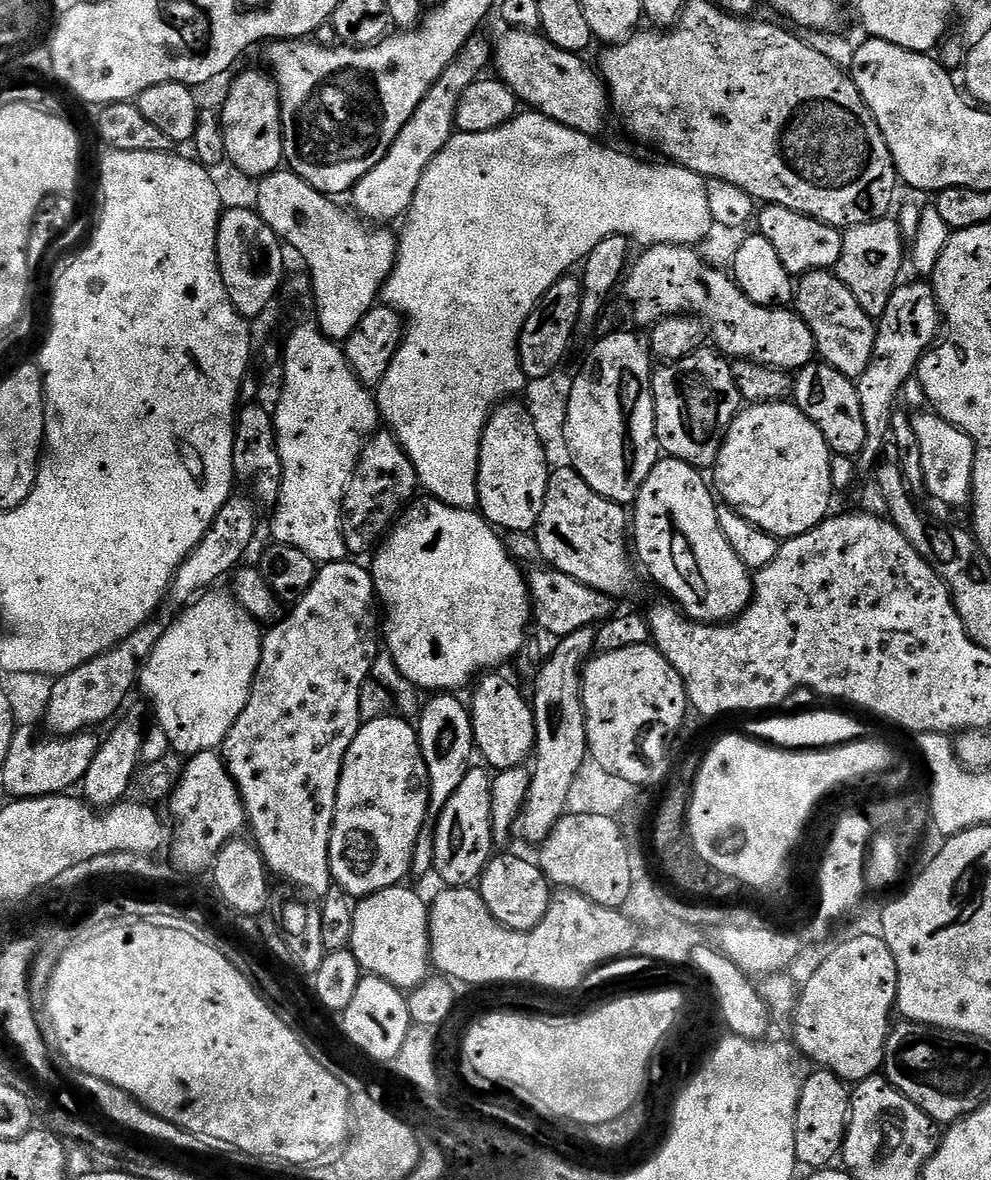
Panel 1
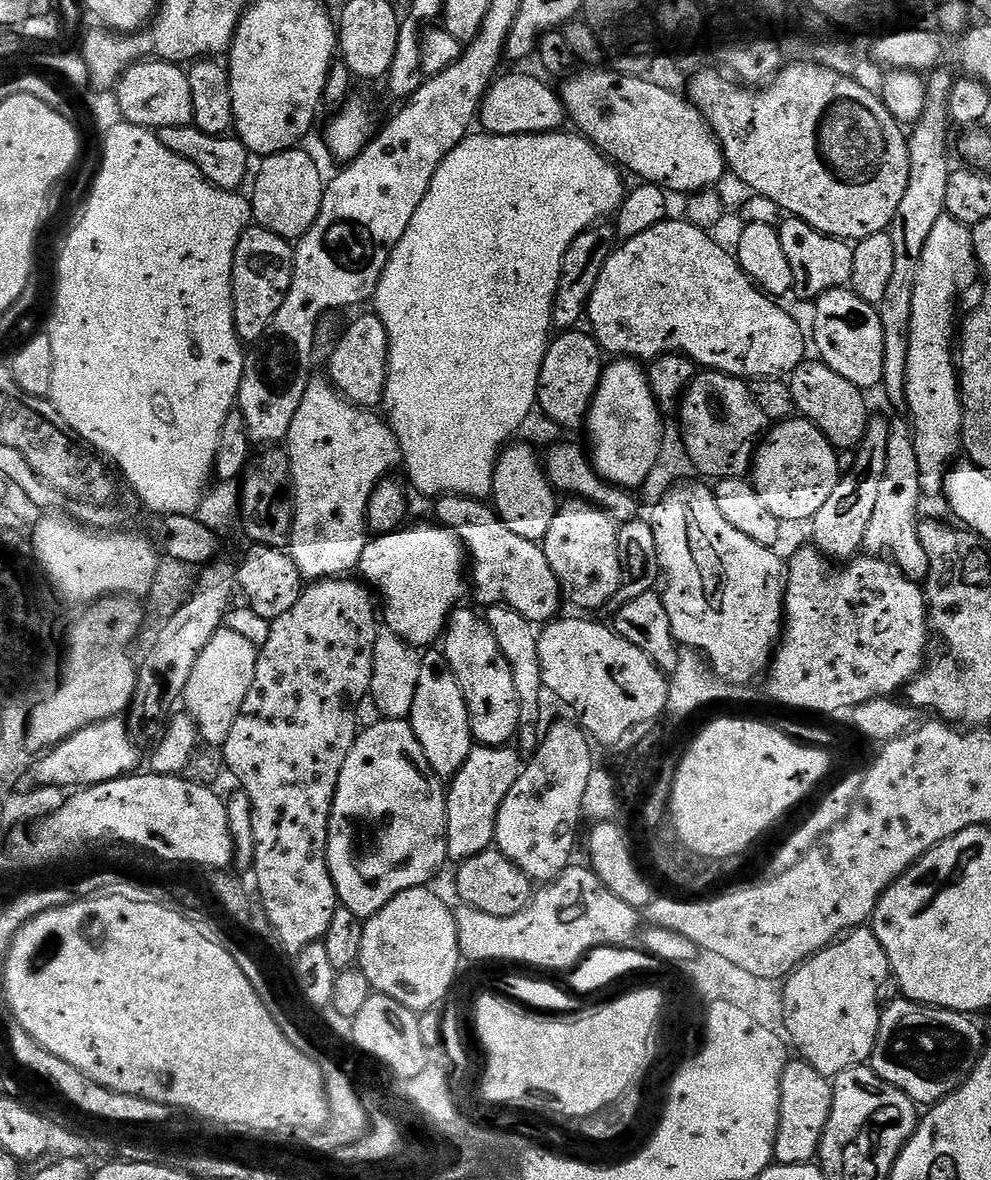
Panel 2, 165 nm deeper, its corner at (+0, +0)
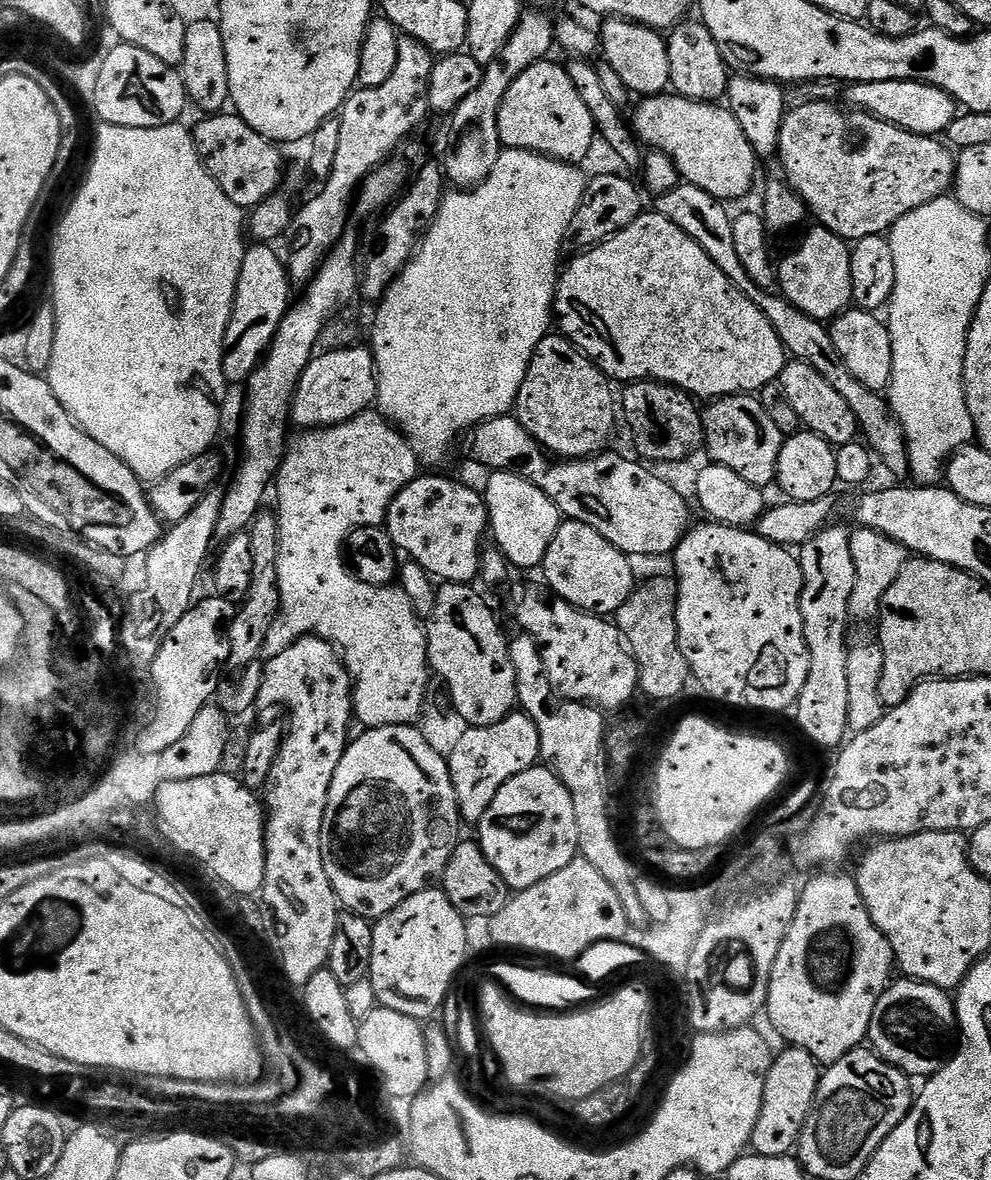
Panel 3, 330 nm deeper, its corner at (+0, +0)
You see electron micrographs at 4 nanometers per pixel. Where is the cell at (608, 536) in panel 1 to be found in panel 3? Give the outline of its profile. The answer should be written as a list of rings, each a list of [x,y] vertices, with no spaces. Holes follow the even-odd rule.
[[[565,519],[550,542],[550,550],[546,550],[542,565],[543,583],[578,611],[612,618],[632,593],[632,564],[630,557],[602,538],[594,526]]]

